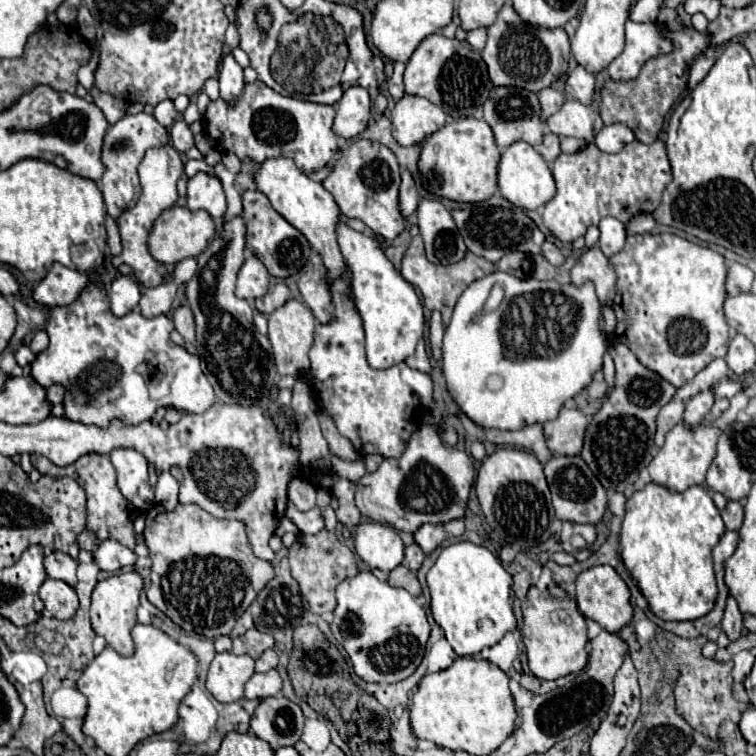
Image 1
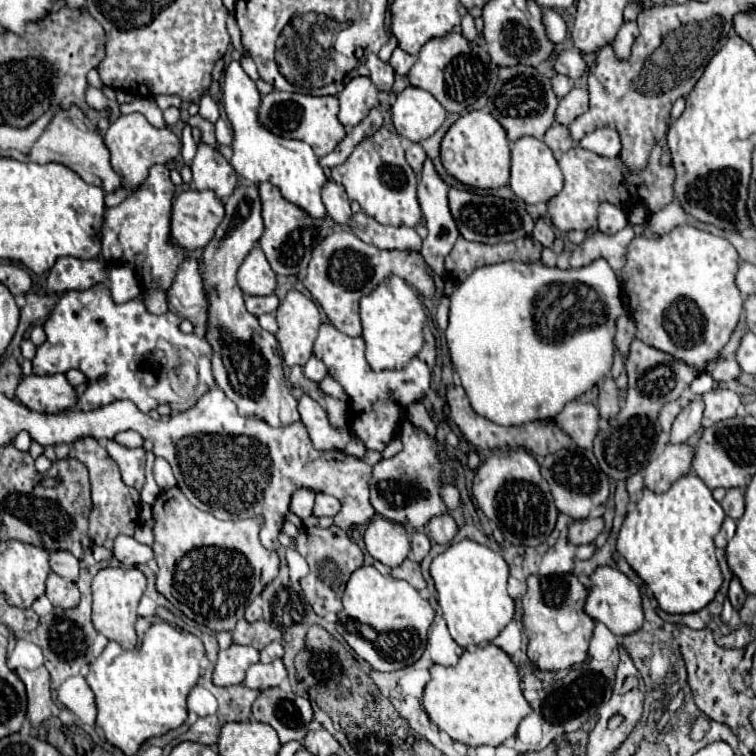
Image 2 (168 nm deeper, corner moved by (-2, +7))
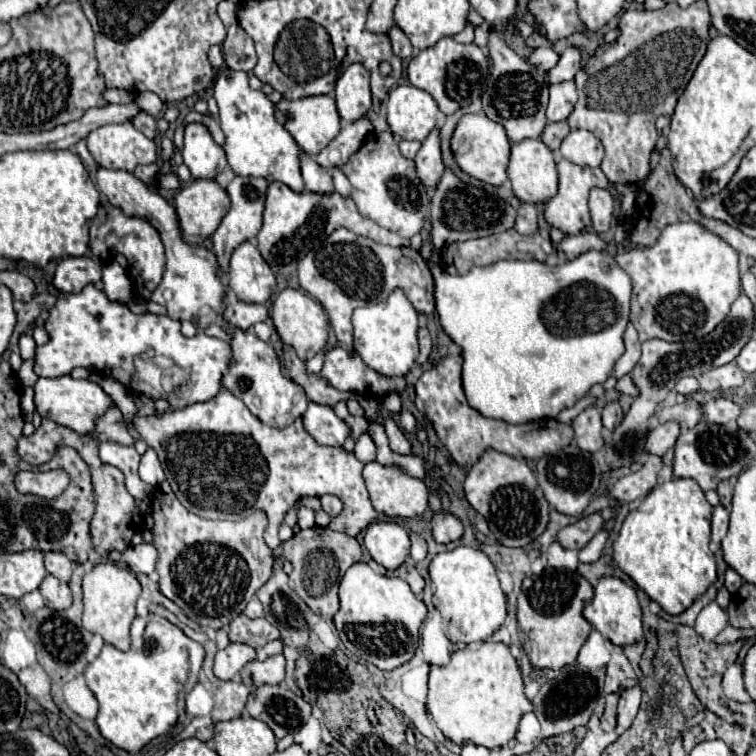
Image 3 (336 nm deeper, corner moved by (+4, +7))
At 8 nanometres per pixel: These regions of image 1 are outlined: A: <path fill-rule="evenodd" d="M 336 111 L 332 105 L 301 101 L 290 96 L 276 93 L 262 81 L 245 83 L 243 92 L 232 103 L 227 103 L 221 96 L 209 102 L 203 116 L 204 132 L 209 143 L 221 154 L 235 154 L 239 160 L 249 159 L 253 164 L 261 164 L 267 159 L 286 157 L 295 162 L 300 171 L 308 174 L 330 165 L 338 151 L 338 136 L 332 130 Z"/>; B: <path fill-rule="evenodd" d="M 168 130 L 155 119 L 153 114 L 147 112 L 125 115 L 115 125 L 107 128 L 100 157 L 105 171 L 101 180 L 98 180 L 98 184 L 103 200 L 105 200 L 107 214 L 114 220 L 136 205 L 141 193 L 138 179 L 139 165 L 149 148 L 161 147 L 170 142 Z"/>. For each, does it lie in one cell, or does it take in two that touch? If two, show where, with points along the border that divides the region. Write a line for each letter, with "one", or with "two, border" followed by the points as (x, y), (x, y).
A: one
B: one

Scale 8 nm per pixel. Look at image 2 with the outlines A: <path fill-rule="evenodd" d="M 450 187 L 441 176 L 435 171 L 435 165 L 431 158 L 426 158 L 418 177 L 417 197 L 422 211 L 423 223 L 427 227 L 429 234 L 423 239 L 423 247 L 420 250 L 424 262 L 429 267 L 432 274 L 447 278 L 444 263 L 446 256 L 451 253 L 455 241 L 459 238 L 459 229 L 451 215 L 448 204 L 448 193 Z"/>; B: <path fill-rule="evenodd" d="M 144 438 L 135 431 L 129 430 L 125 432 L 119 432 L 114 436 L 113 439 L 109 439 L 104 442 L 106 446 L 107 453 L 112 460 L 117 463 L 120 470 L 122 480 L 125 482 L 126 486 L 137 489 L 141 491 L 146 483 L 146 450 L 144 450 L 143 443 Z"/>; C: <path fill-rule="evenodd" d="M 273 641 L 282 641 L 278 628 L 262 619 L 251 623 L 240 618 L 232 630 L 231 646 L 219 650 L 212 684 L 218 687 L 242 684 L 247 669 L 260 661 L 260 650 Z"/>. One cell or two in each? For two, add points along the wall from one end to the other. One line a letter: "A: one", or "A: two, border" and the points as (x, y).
A: one
B: two, border (111, 439), (128, 447), (138, 446), (141, 448)
C: two, border (232, 643), (252, 645), (259, 651)

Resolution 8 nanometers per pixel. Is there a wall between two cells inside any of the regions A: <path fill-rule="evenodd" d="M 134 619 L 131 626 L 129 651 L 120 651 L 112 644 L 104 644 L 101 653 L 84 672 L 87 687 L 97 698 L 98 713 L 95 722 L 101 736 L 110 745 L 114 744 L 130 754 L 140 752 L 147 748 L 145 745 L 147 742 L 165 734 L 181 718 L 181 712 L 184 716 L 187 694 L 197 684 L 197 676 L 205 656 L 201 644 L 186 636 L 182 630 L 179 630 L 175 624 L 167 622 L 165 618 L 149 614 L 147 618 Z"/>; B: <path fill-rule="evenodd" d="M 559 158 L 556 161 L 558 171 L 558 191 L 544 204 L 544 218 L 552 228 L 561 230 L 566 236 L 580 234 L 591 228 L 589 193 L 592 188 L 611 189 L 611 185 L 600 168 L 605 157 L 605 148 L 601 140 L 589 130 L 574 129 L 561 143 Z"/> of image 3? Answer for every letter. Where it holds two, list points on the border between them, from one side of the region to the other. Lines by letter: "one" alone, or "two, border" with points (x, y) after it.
A: one
B: two, border (559, 156), (581, 165), (599, 167)

